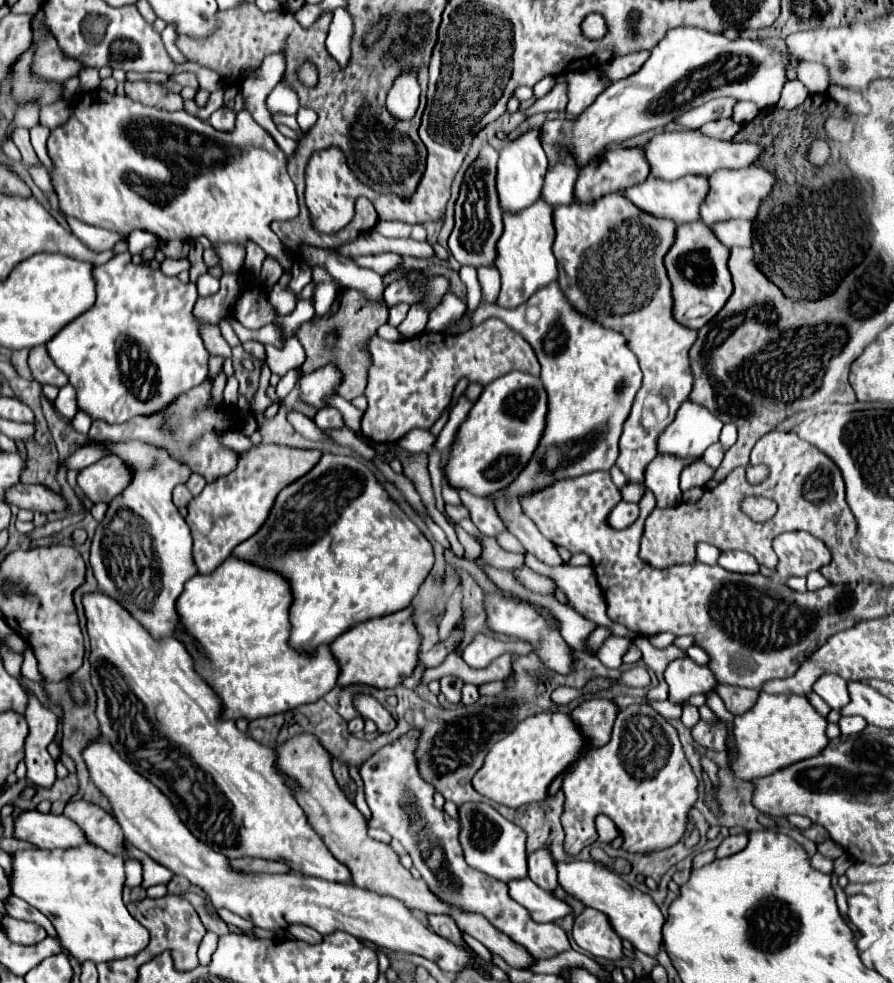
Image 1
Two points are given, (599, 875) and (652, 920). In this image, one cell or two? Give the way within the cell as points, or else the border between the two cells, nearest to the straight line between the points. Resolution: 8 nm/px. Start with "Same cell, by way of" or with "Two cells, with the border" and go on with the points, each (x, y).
Same cell, by way of (649, 915)

